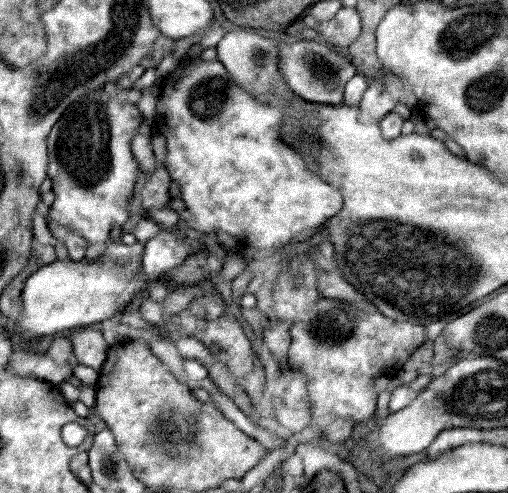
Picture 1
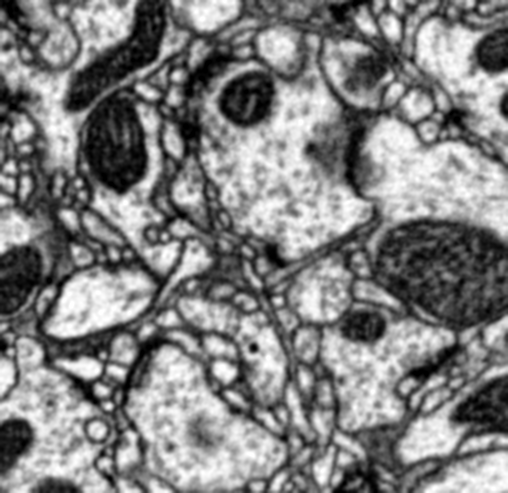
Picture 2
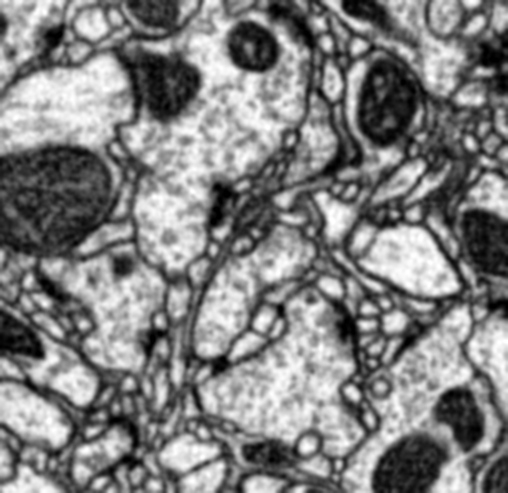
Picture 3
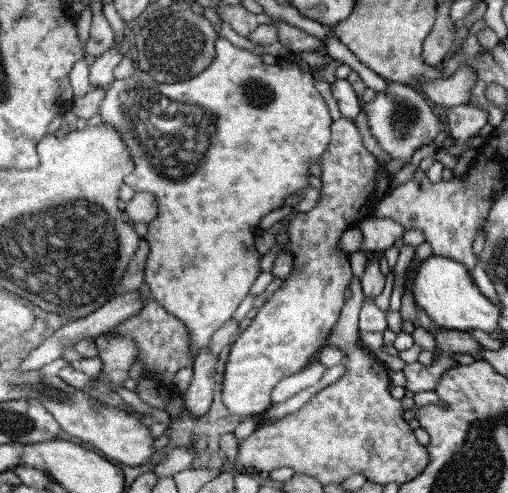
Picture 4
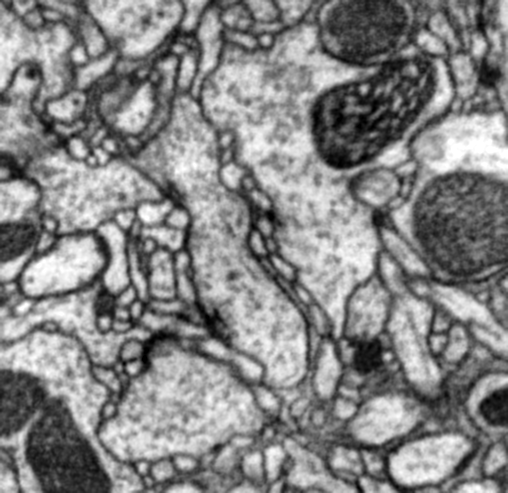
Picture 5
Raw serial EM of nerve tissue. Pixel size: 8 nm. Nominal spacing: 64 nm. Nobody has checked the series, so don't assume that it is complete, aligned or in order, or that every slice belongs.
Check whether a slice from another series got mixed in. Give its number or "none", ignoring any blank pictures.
none

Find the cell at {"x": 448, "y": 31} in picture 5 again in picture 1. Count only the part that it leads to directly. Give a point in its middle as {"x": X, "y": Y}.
{"x": 376, "y": 104}

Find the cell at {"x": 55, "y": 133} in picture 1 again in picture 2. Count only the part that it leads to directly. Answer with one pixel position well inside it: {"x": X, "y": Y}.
{"x": 121, "y": 157}

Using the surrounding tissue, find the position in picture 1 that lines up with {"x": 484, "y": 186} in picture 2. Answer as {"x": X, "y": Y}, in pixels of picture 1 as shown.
{"x": 446, "y": 184}

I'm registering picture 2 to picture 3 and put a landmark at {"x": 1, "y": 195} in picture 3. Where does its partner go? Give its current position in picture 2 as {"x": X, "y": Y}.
{"x": 496, "y": 269}

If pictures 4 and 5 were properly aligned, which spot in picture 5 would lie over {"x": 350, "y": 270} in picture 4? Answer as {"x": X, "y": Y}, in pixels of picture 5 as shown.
{"x": 187, "y": 246}

